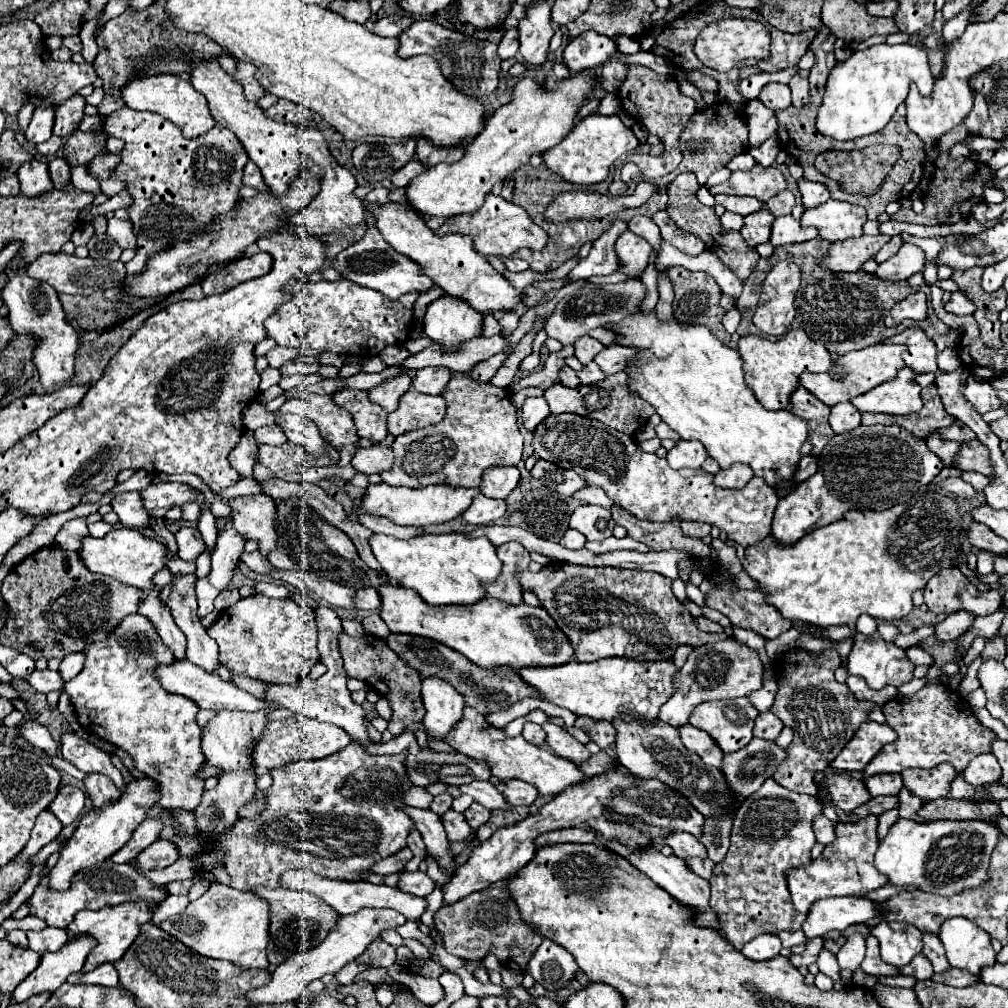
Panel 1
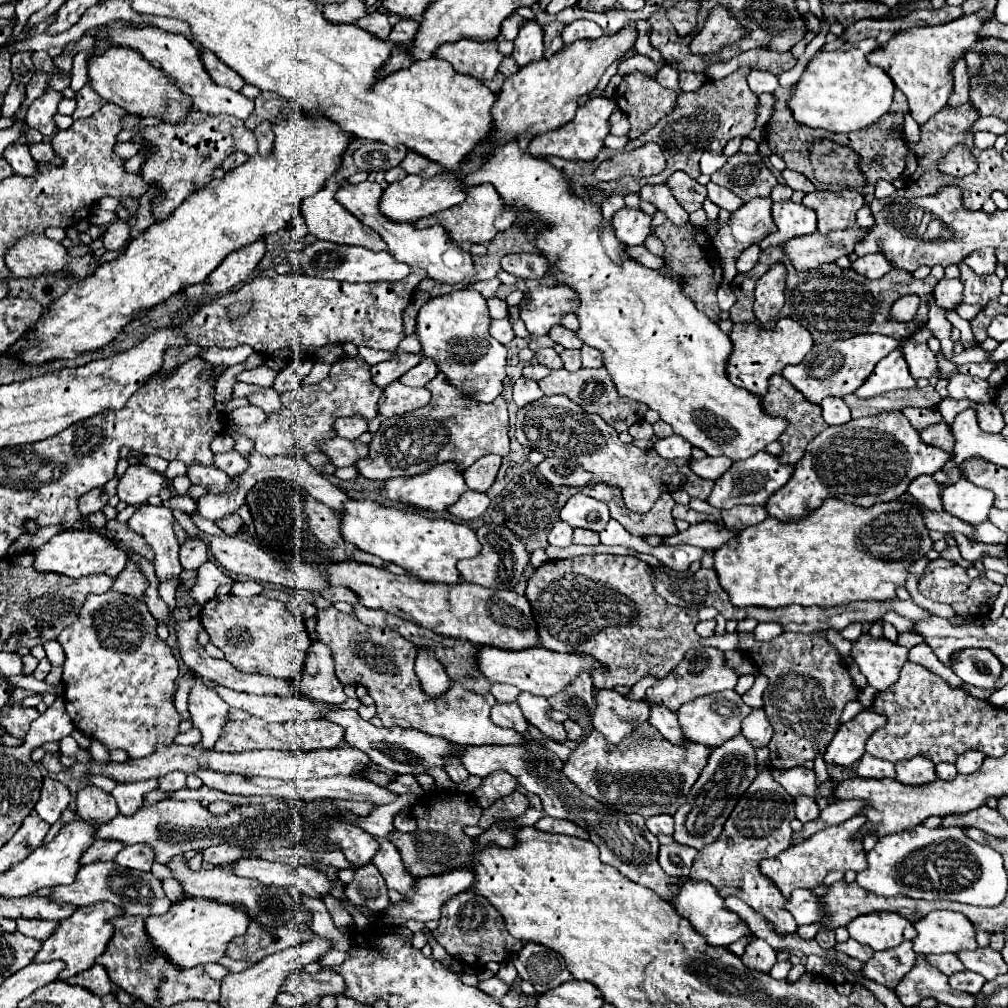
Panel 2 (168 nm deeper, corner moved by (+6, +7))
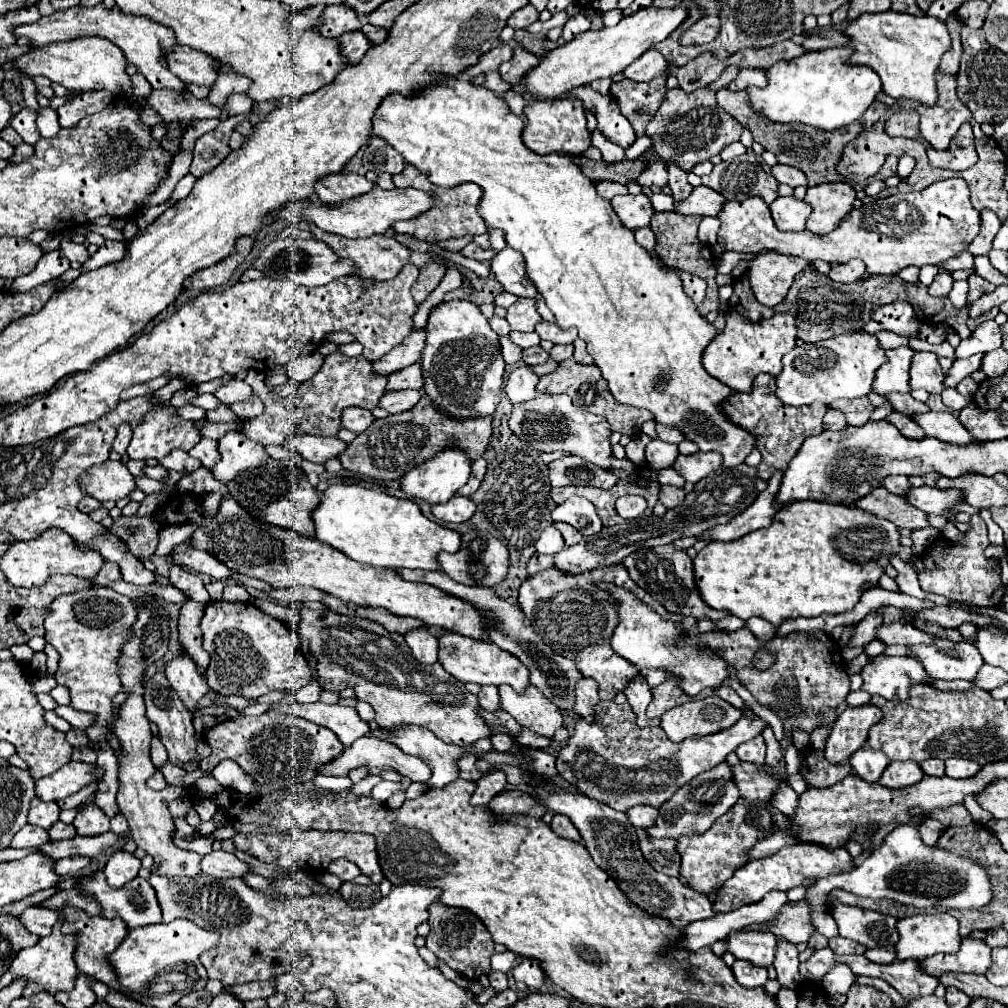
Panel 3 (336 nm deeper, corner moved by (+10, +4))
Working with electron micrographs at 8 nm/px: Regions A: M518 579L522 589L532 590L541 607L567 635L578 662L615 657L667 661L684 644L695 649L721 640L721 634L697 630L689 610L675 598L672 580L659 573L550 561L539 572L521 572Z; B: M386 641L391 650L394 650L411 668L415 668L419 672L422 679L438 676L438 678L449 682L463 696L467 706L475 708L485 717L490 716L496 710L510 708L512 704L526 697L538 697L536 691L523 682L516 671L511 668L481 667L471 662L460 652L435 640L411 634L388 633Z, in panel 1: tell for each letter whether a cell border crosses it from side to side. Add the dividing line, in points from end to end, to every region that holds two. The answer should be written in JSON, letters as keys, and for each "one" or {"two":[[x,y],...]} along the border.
{"A":"one","B":"one"}

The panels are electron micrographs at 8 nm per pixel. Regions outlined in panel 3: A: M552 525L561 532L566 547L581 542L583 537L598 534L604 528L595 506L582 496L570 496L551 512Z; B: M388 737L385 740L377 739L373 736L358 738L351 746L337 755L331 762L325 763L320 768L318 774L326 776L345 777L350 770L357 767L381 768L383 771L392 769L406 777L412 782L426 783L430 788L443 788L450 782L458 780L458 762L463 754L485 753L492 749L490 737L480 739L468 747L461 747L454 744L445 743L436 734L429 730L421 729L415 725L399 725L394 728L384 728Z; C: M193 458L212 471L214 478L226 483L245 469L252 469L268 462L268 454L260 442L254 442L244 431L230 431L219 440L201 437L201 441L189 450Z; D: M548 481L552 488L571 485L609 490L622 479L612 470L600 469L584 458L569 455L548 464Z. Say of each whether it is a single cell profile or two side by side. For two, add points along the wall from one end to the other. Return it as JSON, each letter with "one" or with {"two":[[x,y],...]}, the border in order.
{"A":{"two":[[552,521],[569,523],[583,536]]},"B":{"two":[[385,741],[396,745],[406,753],[419,757],[429,767],[430,774],[427,782]]},"C":{"two":[[216,440],[216,452],[219,457],[212,466],[212,470]]},"D":"one"}

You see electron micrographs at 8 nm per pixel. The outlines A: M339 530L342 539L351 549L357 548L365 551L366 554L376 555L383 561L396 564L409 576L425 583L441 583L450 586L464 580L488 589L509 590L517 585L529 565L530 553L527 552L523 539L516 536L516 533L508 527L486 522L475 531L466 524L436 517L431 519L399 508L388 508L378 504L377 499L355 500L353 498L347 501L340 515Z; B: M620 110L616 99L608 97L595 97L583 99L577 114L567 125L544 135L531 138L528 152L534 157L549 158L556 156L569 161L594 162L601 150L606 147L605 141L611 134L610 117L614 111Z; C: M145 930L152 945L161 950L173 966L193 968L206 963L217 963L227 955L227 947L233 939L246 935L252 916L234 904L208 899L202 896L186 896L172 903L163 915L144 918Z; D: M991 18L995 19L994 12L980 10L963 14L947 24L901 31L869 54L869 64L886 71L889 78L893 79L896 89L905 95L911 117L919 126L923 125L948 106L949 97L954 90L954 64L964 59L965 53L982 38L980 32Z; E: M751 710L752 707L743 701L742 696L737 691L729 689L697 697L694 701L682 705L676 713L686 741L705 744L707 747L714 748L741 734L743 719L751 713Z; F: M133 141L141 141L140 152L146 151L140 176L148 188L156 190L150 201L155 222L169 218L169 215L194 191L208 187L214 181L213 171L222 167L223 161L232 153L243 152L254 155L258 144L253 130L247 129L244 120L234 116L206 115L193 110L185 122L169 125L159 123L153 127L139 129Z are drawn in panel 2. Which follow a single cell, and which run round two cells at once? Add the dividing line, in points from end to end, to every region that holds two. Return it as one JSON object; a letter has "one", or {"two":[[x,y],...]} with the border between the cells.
{"A":{"two":[[476,531],[481,545],[480,550],[456,564],[460,576],[464,579]]},"B":"one","C":"one","D":"one","E":"one","F":"one"}

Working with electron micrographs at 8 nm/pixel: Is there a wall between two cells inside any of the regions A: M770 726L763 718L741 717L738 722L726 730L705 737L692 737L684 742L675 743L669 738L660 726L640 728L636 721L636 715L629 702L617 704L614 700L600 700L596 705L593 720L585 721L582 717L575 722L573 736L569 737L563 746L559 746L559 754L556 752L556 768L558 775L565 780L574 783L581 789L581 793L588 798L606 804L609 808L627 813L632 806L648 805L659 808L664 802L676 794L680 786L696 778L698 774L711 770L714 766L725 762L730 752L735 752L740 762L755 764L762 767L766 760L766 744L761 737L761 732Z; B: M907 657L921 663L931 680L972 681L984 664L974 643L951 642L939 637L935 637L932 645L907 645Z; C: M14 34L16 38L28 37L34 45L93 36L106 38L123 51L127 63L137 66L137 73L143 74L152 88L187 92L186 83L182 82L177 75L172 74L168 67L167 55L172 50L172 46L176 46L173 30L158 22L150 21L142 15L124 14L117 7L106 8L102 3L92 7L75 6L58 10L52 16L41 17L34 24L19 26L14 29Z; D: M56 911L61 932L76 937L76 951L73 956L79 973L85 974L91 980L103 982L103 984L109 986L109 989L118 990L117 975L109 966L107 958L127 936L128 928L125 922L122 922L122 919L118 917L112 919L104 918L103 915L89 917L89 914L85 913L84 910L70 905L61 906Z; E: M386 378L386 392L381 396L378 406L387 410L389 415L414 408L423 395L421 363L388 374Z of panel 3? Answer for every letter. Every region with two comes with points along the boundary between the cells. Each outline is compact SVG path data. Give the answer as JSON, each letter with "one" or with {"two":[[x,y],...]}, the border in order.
{"A":{"two":[[760,736],[758,735],[741,743],[734,751]]},"B":"one","C":"one","D":"one","E":{"two":[[386,391],[407,388],[419,389],[421,391]]}}

